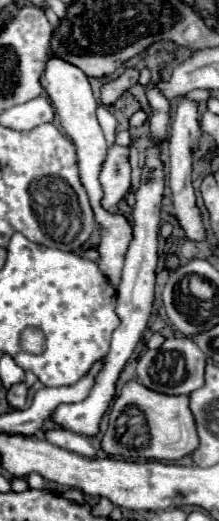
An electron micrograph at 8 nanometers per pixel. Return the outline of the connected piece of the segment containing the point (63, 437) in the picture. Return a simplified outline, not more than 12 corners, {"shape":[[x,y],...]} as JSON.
{"shape":[[54,428],[46,440],[80,454],[96,458],[96,448],[86,436]]}

